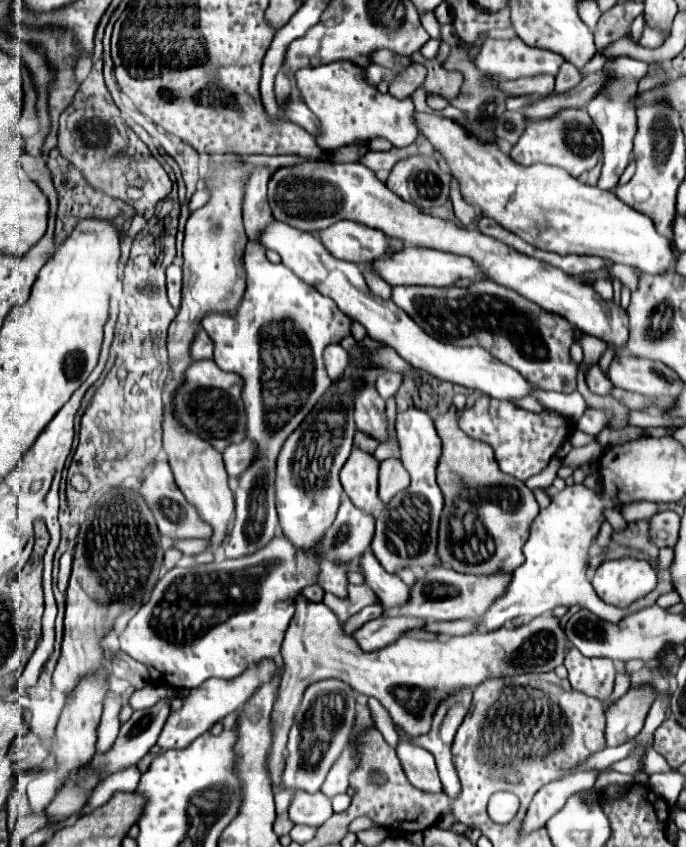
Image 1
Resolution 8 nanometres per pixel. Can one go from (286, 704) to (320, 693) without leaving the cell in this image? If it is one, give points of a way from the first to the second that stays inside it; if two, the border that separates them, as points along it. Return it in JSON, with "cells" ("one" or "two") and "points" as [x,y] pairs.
{"cells":"two","points":[[287,744],[295,712],[302,702],[304,691],[308,688],[308,685],[316,684],[316,681],[337,679],[351,685],[358,695]]}

